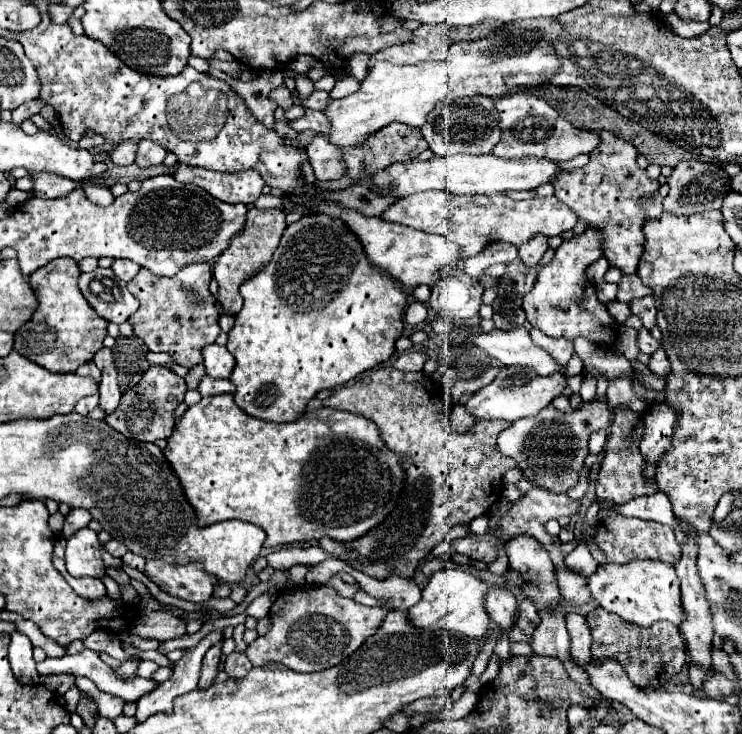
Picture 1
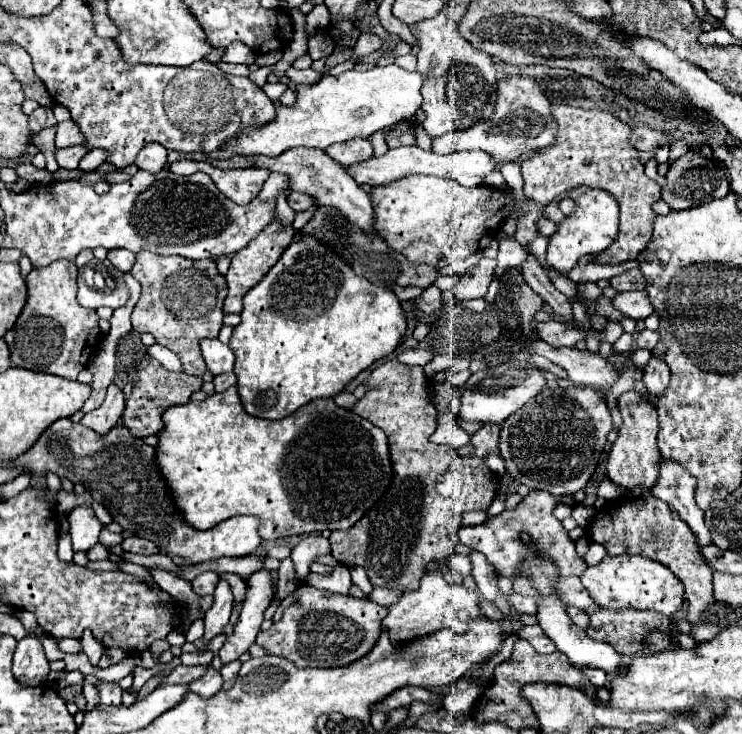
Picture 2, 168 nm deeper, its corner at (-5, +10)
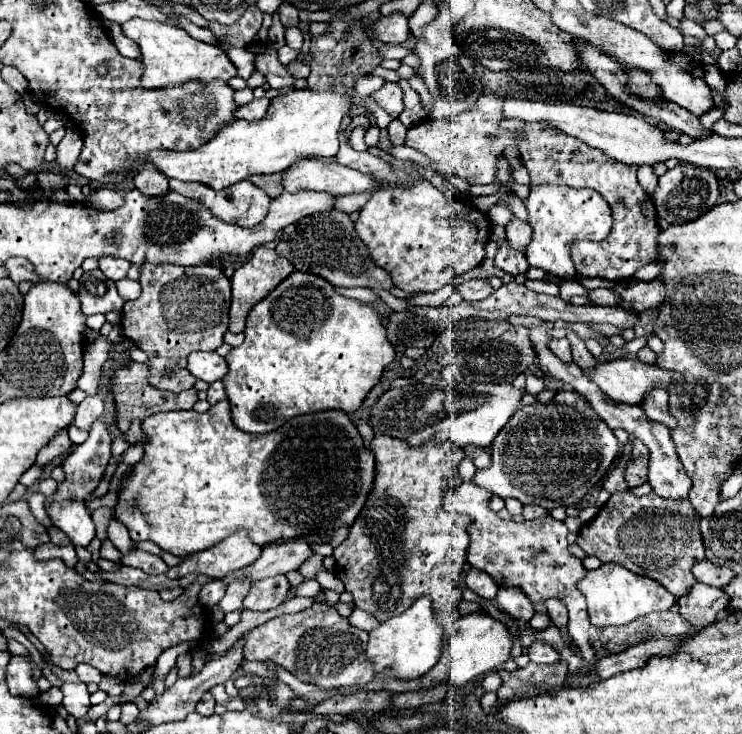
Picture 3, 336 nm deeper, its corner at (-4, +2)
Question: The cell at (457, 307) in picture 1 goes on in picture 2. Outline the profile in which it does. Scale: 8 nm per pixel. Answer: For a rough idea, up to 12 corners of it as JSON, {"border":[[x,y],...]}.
{"border":[[481,258],[455,286],[457,300],[483,298],[495,260]]}

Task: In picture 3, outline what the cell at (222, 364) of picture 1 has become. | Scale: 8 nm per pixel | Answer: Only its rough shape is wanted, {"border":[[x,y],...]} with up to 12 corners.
{"border":[[192,352],[188,372],[204,382],[222,380],[228,364],[216,352]]}

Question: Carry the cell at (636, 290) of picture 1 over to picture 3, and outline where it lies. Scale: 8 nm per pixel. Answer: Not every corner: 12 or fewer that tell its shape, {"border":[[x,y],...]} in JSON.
{"border":[[608,288],[588,292],[594,306],[616,306],[616,296]]}

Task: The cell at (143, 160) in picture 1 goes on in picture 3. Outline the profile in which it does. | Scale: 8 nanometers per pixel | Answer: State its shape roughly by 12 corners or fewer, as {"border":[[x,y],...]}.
{"border":[[152,168],[134,178],[144,196],[164,196],[168,180]]}

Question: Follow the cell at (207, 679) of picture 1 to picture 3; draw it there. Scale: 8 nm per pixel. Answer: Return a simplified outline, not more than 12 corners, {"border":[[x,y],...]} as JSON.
{"border":[[204,694],[196,704],[196,712],[202,716],[214,714],[212,694]]}

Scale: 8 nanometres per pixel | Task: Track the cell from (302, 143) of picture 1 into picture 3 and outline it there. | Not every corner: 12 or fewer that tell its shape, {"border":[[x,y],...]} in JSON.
{"border":[[290,90],[264,118],[226,124],[196,150],[124,168],[222,190],[300,158],[332,158],[340,122],[370,96]]}

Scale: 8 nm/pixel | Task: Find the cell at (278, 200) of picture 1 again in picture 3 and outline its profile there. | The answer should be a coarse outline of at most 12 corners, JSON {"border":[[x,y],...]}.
{"border":[[372,192],[338,196],[336,206],[346,214],[360,212]]}

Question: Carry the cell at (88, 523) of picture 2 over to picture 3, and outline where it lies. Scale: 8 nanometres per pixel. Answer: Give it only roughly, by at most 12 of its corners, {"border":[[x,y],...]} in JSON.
{"border":[[102,420],[64,458],[48,518],[76,546],[94,532],[84,498],[112,456]]}

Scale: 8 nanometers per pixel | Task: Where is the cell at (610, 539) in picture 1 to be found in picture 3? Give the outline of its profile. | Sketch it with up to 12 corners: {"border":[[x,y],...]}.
{"border":[[612,494],[576,542],[676,598],[704,560],[700,514]]}

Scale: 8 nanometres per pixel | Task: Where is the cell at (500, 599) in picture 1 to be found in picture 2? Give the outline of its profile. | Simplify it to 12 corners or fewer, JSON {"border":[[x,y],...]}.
{"border":[[477,550],[469,558],[481,596],[495,602],[503,592],[495,568]]}

